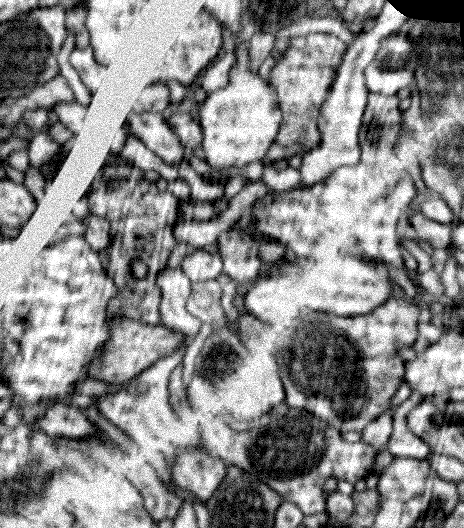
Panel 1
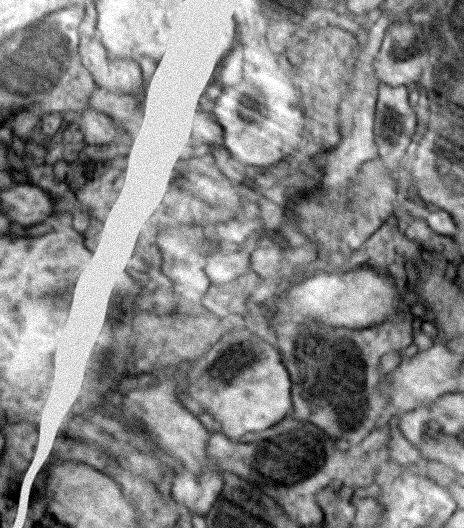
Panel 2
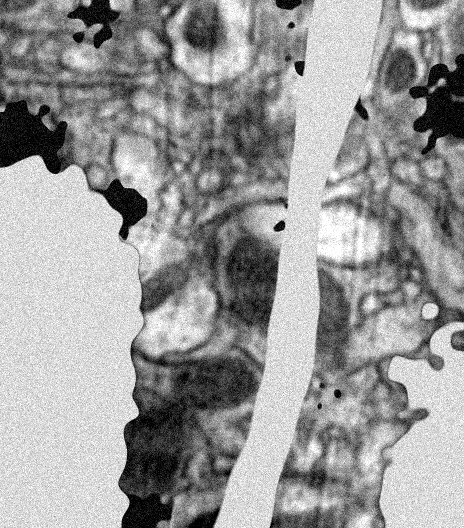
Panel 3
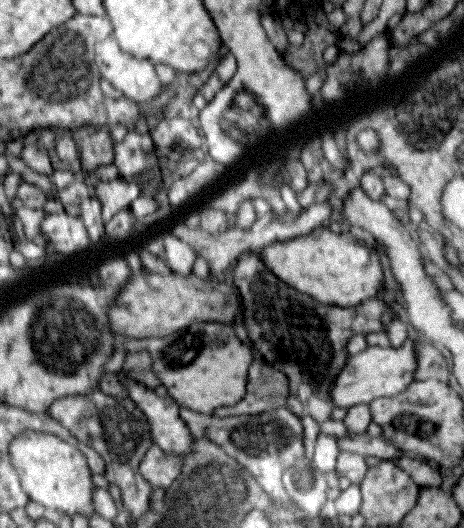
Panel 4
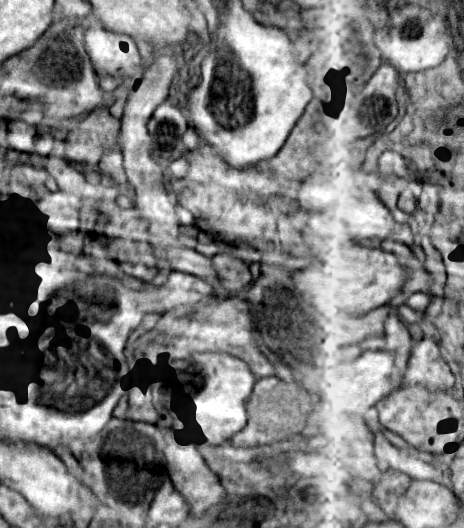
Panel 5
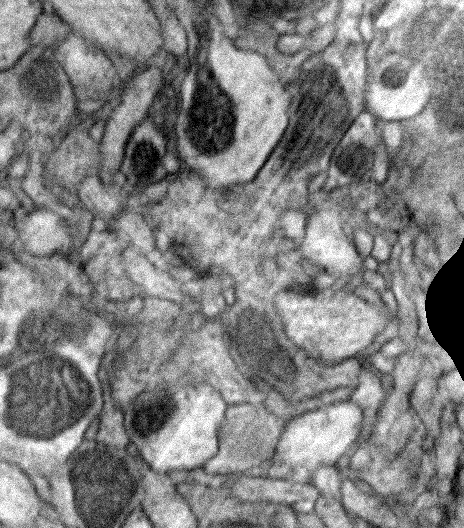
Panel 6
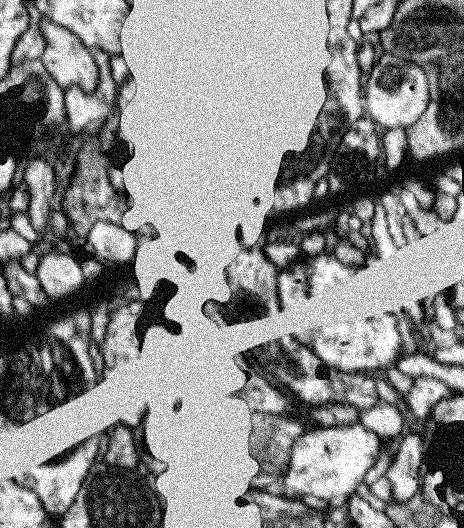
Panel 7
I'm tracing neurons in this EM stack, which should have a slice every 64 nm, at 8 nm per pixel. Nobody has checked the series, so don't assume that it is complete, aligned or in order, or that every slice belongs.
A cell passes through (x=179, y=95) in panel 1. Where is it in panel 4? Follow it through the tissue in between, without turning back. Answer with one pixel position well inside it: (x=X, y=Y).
(x=168, y=75)

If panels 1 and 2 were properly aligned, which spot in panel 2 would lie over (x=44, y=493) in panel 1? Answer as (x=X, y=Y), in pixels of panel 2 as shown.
(x=57, y=488)

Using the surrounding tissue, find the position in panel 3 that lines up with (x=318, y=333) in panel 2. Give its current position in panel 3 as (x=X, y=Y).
(x=254, y=258)

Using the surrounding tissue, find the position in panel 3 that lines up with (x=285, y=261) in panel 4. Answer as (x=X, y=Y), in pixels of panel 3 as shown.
(x=271, y=220)

